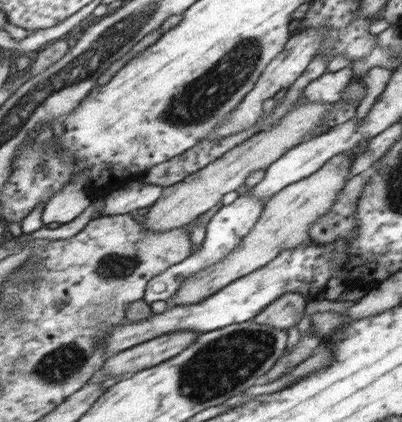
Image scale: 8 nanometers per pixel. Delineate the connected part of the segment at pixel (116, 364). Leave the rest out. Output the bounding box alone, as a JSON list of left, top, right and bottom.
[103,330,201,379]

